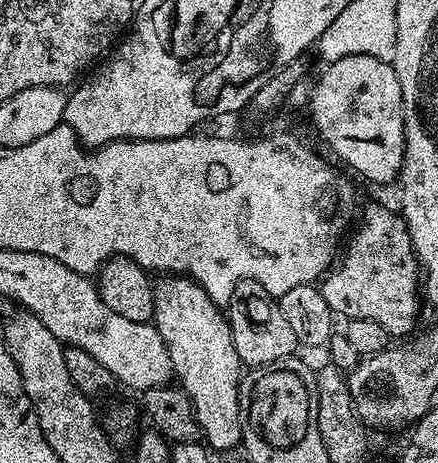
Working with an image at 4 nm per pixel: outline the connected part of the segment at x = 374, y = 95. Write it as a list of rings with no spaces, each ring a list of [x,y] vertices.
[[[345,55],[345,59],[337,59],[326,66],[327,70],[314,82],[309,104],[311,111],[311,121],[315,124],[315,129],[319,132],[319,137],[352,169],[355,173],[360,173],[367,181],[372,181],[375,185],[387,185],[396,180],[399,176],[399,168],[403,166],[403,152],[405,151],[405,123],[403,122],[403,104],[401,103],[401,83],[395,74],[394,64],[390,61],[373,59],[373,55]]]

